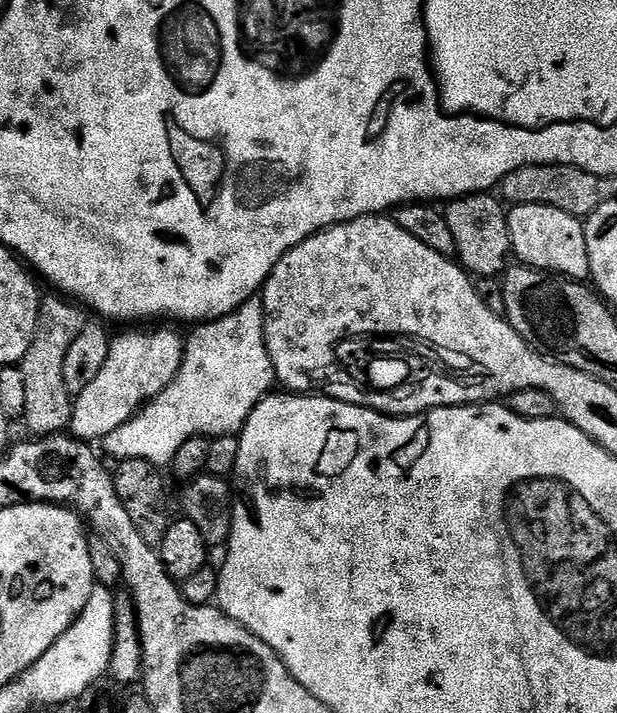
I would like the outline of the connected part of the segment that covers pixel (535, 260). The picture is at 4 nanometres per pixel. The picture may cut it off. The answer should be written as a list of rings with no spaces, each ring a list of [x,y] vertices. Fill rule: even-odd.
[[[517,204],[507,209],[508,233],[512,252],[521,265],[539,268],[572,282],[584,282],[590,276],[590,258],[586,254],[584,226],[579,216],[545,204]]]

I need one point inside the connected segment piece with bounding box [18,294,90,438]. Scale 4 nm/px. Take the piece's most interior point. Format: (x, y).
(48, 412)

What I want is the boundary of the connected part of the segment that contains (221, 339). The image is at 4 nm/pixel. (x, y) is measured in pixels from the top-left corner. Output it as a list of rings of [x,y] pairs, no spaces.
[[[253,298],[240,307],[237,312],[232,312],[229,316],[223,316],[217,320],[210,320],[201,323],[199,326],[191,329],[192,337],[187,337],[184,345],[184,361],[180,363],[180,369],[178,374],[168,383],[164,389],[157,396],[153,396],[151,400],[147,401],[137,411],[136,415],[131,416],[130,419],[123,424],[118,426],[118,430],[114,430],[114,434],[110,434],[102,442],[102,448],[105,448],[110,455],[116,456],[117,461],[121,460],[144,460],[146,463],[153,466],[164,466],[171,465],[174,454],[178,452],[178,446],[182,446],[182,442],[186,442],[190,438],[195,436],[202,436],[205,438],[215,438],[218,436],[227,436],[229,434],[239,433],[240,429],[243,428],[244,424],[248,421],[248,416],[254,411],[260,404],[261,400],[265,396],[269,395],[273,391],[272,384],[277,383],[276,371],[274,366],[270,362],[270,354],[266,350],[264,345],[264,301],[260,298]]]

